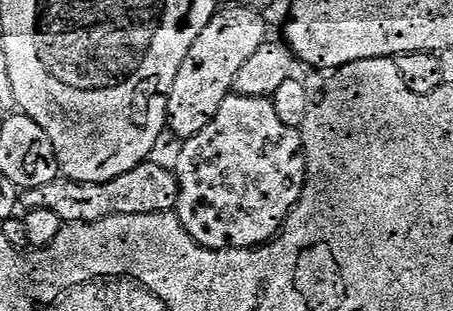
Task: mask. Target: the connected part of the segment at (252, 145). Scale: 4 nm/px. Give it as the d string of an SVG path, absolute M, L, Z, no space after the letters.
M249 94L224 98L216 118L200 134L181 145L176 175L180 194L176 215L184 230L209 252L229 252L236 248L261 248L286 226L291 210L306 190L306 150L299 129L284 126L276 115L273 99Z

